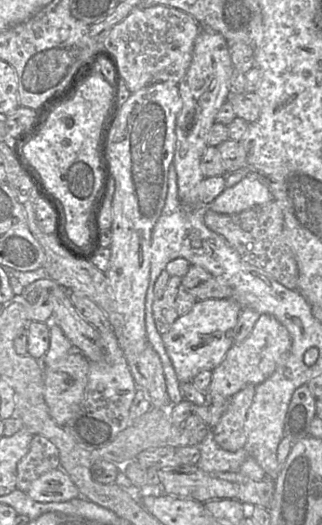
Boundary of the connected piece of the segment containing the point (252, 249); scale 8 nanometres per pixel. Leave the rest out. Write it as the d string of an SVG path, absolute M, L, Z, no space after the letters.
M274 200L235 214L221 214L208 210L204 223L211 231L223 236L243 261L261 269L288 289L297 289L297 262L284 237L283 214Z

